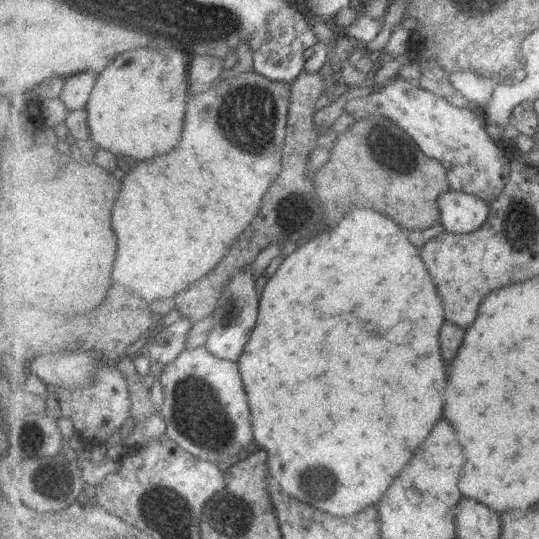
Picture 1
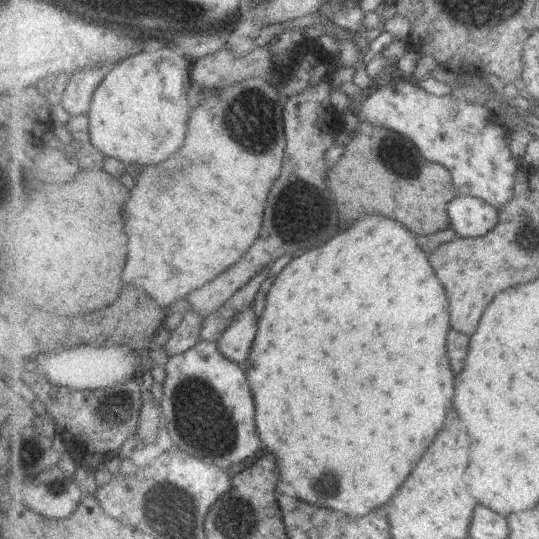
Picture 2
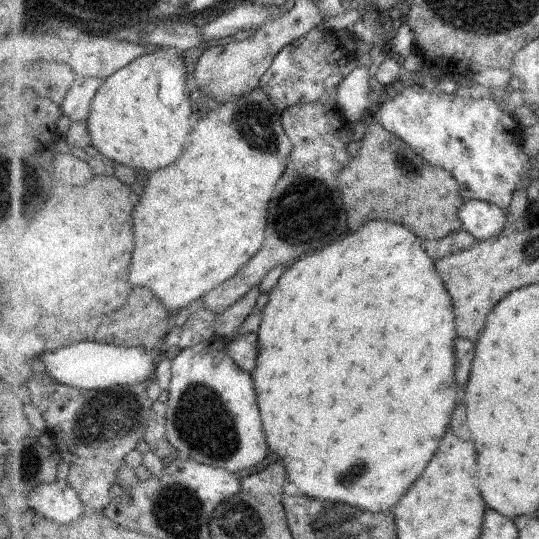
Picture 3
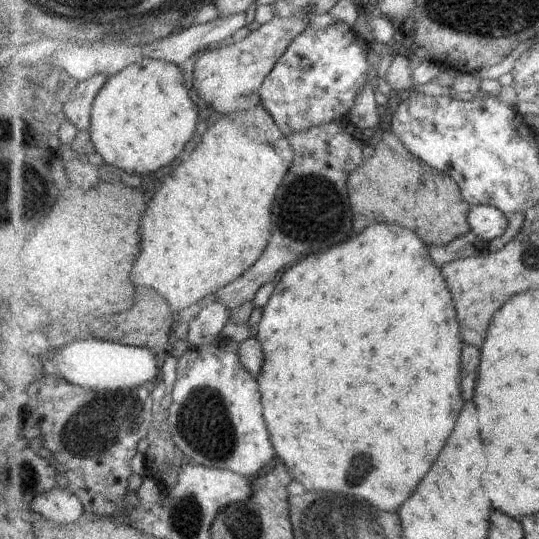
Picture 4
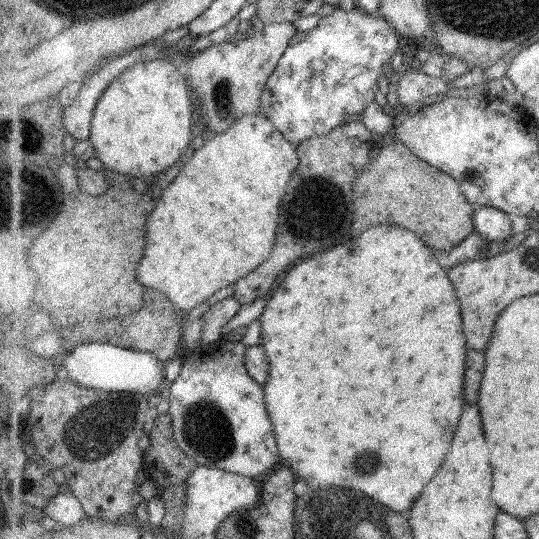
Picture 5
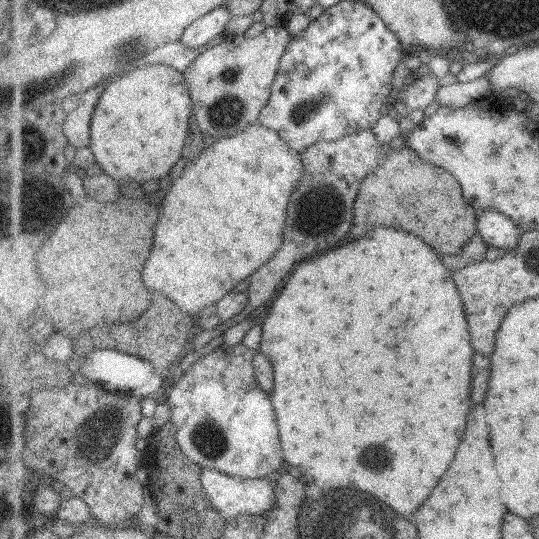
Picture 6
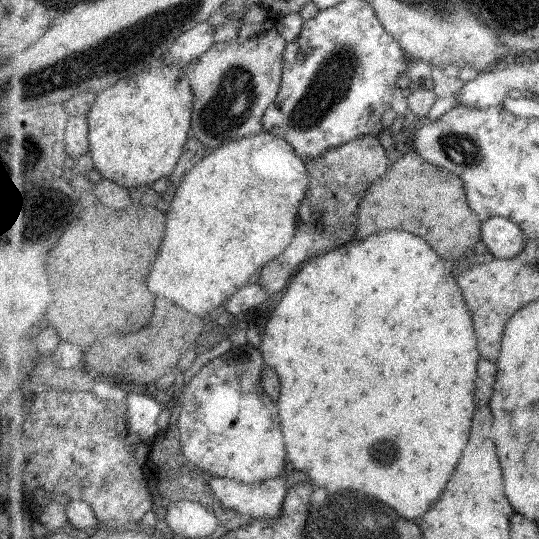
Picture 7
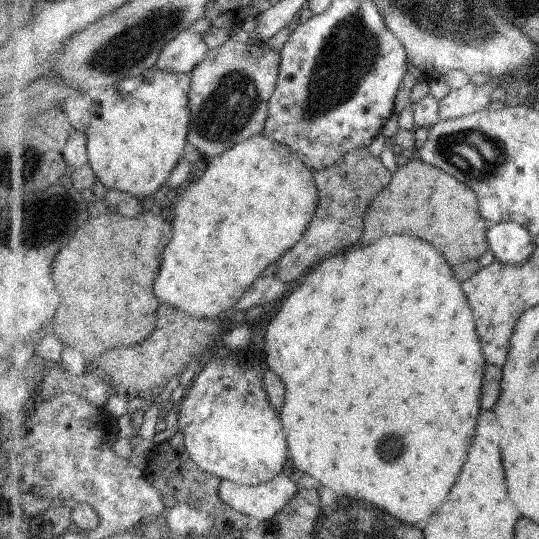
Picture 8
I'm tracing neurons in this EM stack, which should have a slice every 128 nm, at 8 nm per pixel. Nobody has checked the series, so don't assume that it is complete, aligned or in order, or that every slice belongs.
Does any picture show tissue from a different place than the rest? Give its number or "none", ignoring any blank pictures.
none

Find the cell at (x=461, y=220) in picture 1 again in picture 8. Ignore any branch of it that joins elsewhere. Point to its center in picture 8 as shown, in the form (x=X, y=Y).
(x=511, y=244)

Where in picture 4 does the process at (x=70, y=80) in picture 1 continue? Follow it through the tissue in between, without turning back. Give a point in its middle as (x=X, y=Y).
(x=79, y=109)

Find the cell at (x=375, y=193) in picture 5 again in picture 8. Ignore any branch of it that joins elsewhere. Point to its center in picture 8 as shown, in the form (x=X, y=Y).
(x=423, y=201)

